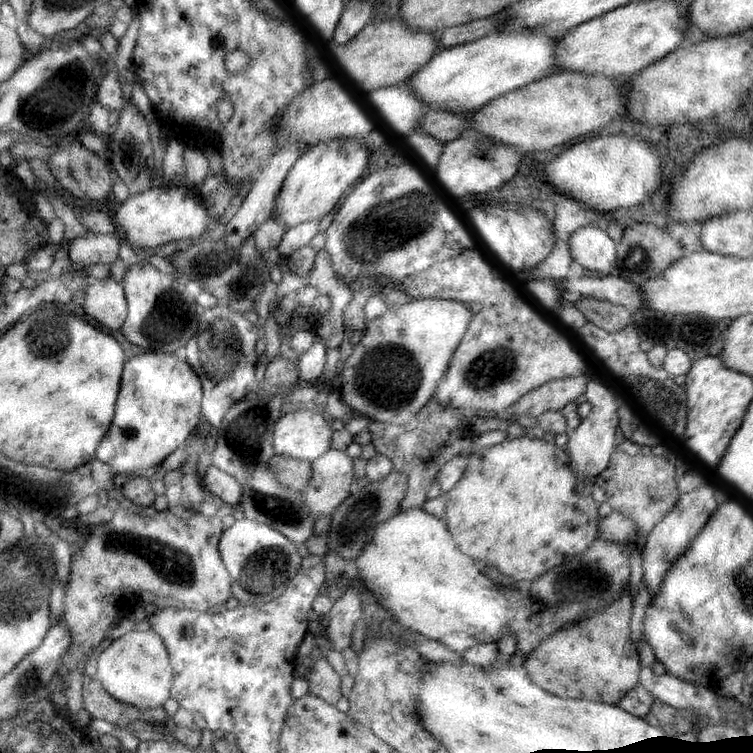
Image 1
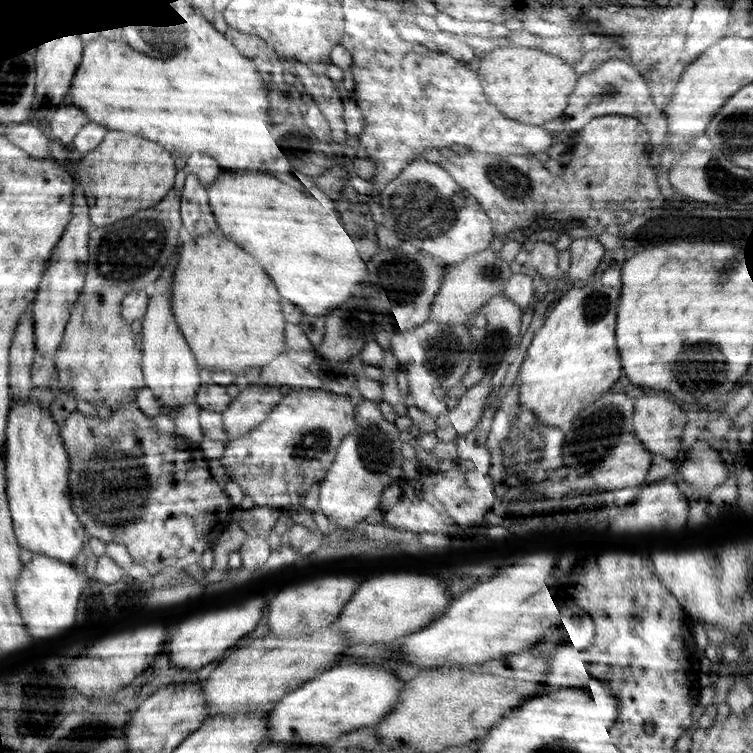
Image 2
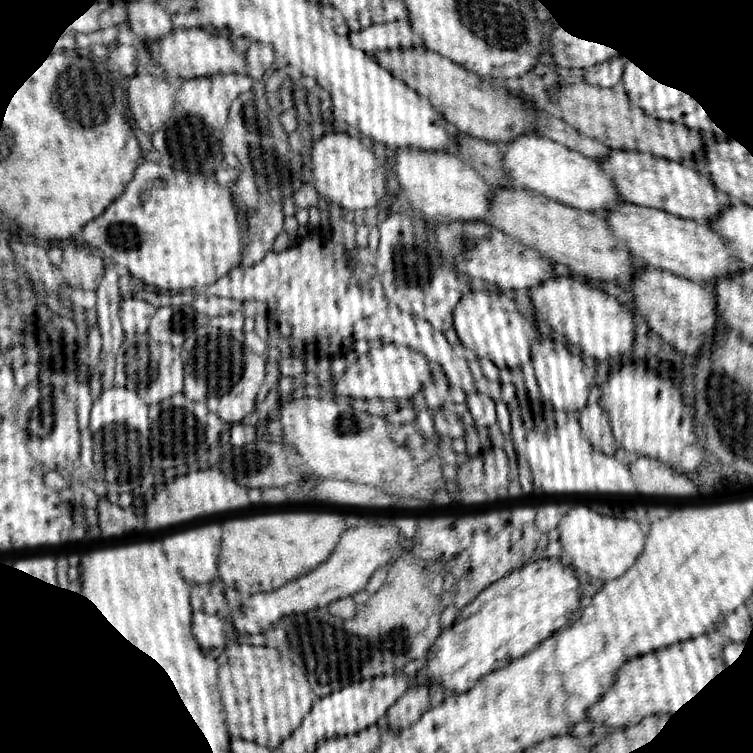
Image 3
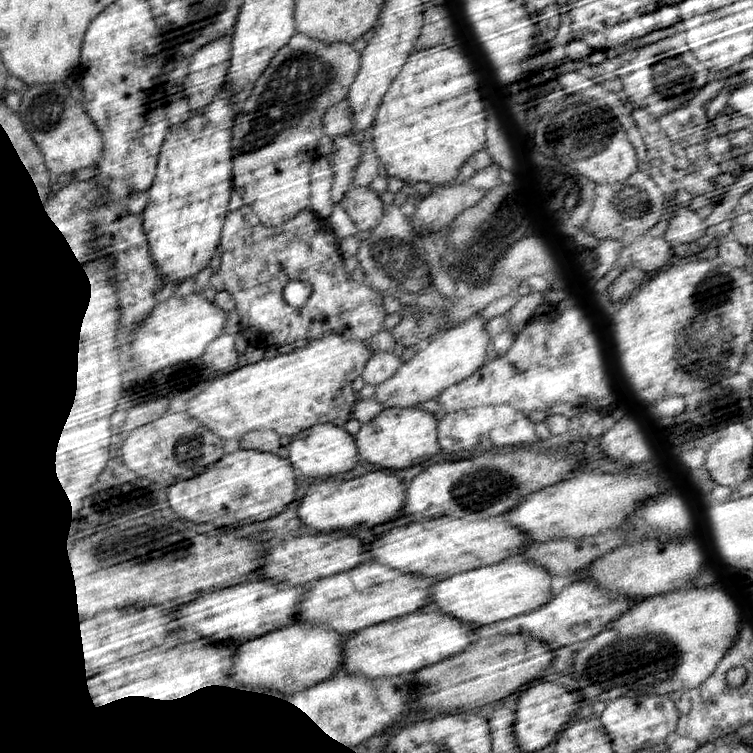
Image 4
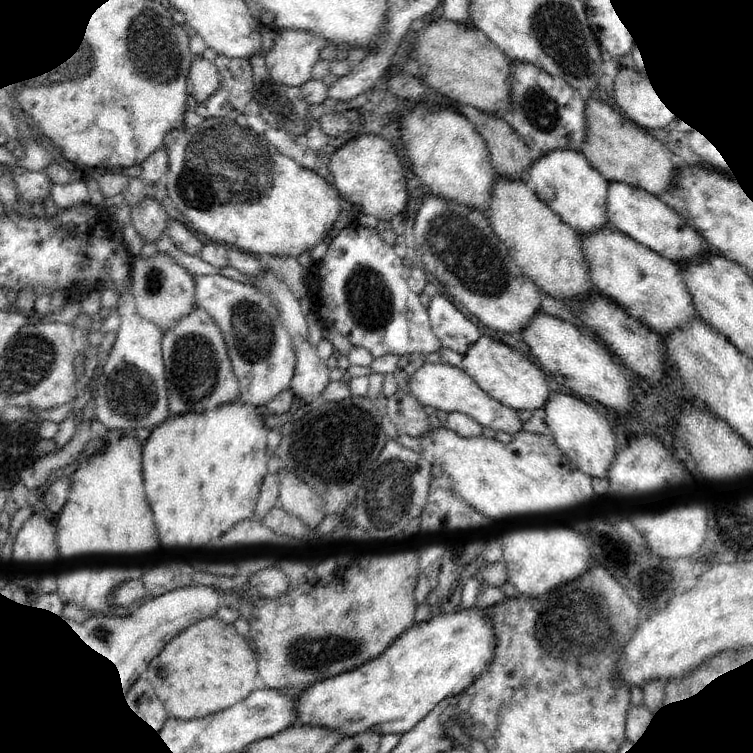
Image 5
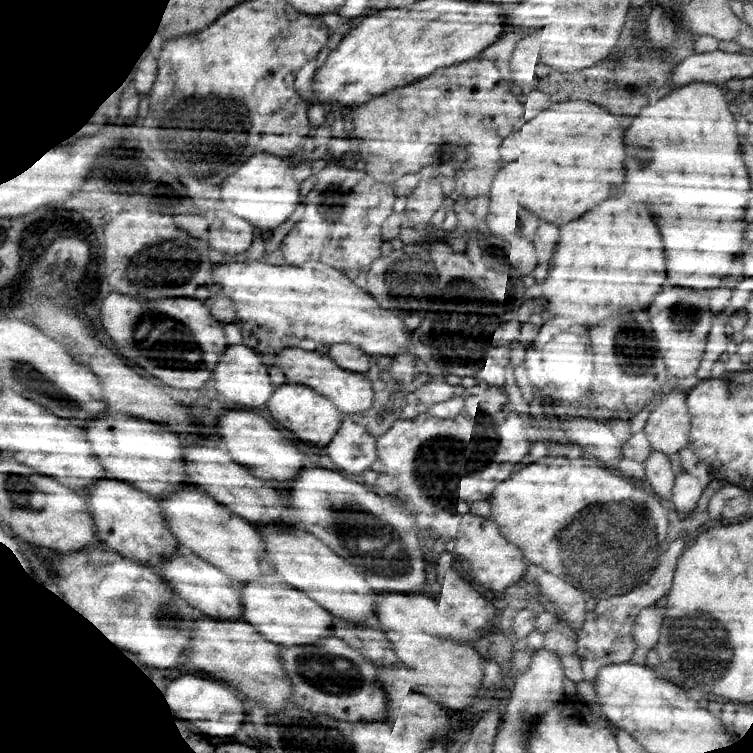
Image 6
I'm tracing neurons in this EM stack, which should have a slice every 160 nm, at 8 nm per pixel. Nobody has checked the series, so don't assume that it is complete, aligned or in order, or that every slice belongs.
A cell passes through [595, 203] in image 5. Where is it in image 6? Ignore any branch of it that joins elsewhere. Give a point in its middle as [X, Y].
[282, 613]

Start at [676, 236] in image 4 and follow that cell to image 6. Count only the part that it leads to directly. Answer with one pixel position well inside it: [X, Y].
[686, 490]

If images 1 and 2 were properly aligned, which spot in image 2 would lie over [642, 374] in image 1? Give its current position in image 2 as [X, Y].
[125, 541]

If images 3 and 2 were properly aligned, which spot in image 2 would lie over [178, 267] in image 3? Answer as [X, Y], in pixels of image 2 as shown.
[543, 355]

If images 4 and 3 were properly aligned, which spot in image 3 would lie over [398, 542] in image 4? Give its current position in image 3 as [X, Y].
[555, 242]

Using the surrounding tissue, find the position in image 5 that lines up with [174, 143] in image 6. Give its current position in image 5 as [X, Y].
[613, 621]

